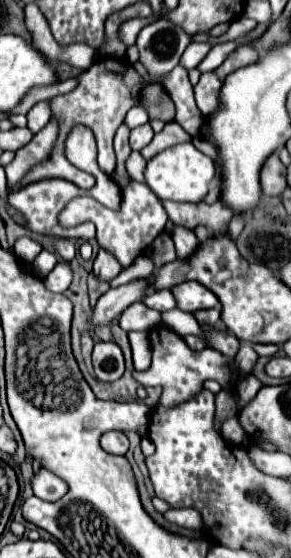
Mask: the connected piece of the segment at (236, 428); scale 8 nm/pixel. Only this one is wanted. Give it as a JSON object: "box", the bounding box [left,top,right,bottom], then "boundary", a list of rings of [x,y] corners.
{"box":[222,415,246,445],"boundary":[[[232,415],[232,417],[228,417],[228,419],[222,421],[222,435],[224,435],[226,441],[230,441],[234,445],[242,445],[244,443],[244,435],[246,433],[240,427],[240,421],[238,421],[236,415]]]}

